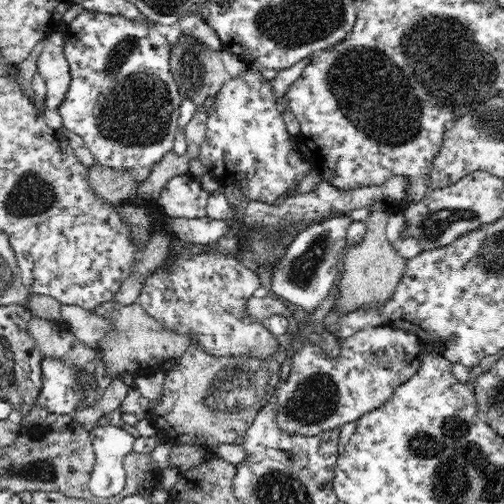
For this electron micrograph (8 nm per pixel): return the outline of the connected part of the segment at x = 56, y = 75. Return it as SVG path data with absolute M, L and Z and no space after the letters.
M58 32L50 34L36 60L38 74L46 81L47 94L44 97L46 109L57 110L69 92L72 75L65 57L65 35Z

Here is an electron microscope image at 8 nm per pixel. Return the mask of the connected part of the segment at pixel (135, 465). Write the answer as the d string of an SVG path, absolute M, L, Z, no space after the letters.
M135 451L124 457L126 468L126 488L120 492L122 498L132 494L151 494L161 484L162 471L154 462L150 453L140 454Z

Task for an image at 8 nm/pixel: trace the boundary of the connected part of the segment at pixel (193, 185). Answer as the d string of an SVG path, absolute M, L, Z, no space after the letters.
M193 174L170 178L157 198L163 214L169 218L196 219L207 215L209 192L194 180Z

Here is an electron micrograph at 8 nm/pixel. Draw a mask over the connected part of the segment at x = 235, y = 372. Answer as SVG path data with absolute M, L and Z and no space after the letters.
M190 345L178 357L174 370L166 371L162 398L147 417L164 443L205 448L209 456L220 444L244 444L244 436L266 398L268 368L250 356L211 356Z

